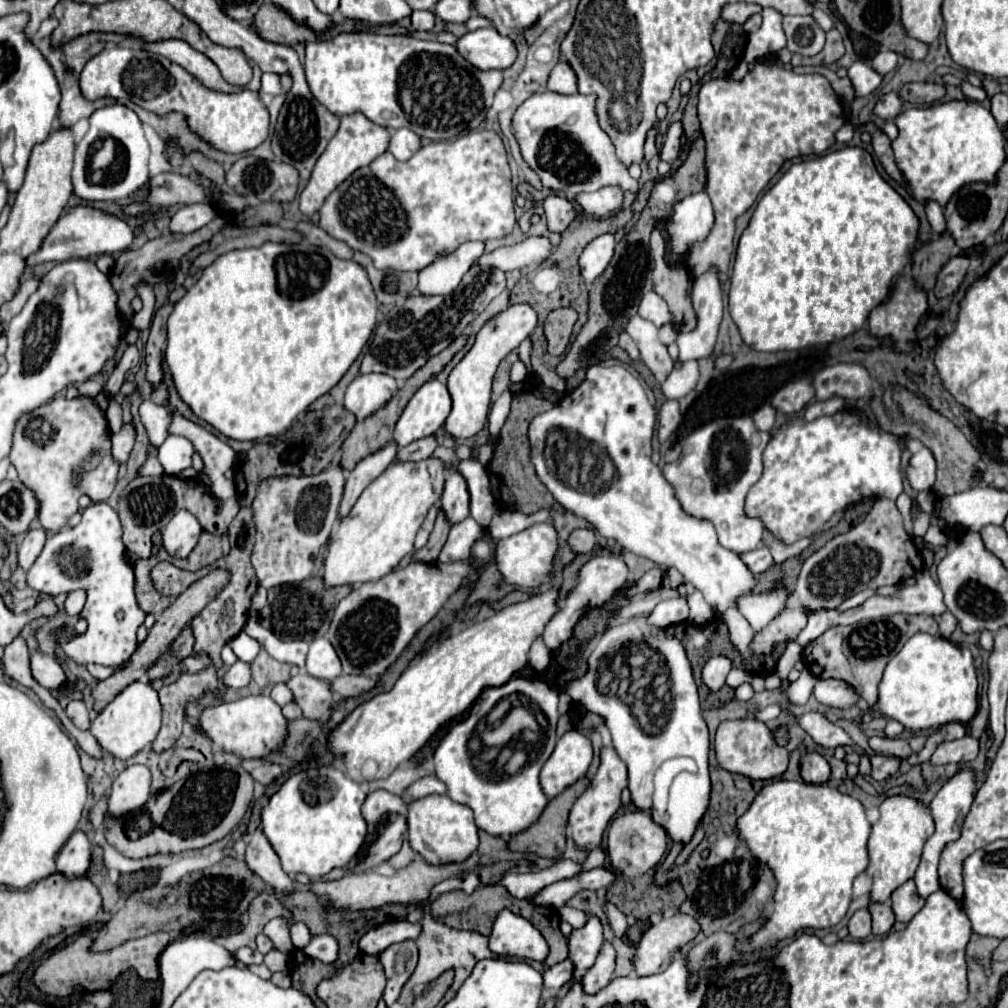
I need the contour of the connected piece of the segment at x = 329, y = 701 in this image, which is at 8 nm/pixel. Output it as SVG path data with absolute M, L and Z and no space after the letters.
M297 674L285 682L293 692L293 700L299 704L303 718L325 722L335 706L329 682L313 678L309 674Z

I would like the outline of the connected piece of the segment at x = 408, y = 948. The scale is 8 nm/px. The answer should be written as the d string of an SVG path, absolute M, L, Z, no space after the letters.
M411 940L401 944L391 944L387 952L381 954L381 964L387 976L383 1002L391 1006L399 998L403 984L409 980L409 976L417 966L417 944Z

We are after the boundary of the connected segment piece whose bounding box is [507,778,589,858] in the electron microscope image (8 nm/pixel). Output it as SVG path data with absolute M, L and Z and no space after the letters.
M581 778L559 796L549 800L537 822L509 838L507 846L513 852L533 852L545 858L557 858L565 852L565 828L573 802L585 792L589 780Z

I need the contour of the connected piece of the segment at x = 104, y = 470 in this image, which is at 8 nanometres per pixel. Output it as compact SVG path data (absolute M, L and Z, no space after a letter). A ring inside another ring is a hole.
M77 396L73 400L55 398L17 420L9 460L15 466L19 480L35 492L35 498L39 500L39 522L45 530L61 530L67 518L79 512L79 498L83 494L89 496L91 502L105 502L111 496L119 462L111 454L107 432L109 424L105 412L87 396ZM41 426L49 426L49 430L43 432ZM89 456L99 456L99 464L91 472L85 472L83 480L75 484L73 476Z

